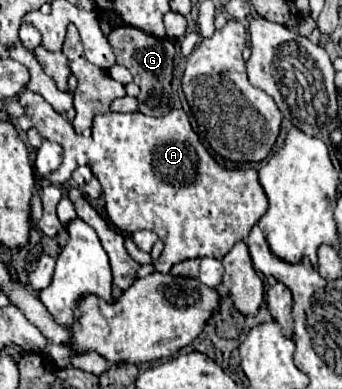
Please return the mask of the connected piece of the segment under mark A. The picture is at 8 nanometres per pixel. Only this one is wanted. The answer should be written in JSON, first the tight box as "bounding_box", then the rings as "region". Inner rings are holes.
{"bounding_box":[18,91,268,273],"region":[[[22,91],[18,95],[20,105],[24,105],[26,115],[32,117],[34,127],[40,131],[44,139],[56,141],[64,147],[66,161],[60,165],[58,171],[50,173],[48,177],[38,177],[38,181],[50,183],[64,183],[70,179],[72,171],[86,163],[94,177],[102,185],[102,199],[106,203],[108,219],[116,225],[116,229],[124,233],[134,233],[138,229],[150,229],[164,241],[164,251],[154,262],[155,271],[168,273],[176,263],[194,257],[214,257],[222,259],[236,241],[244,241],[250,229],[258,223],[258,219],[268,209],[268,197],[258,181],[256,171],[250,165],[244,167],[224,167],[220,165],[210,151],[204,147],[196,131],[190,127],[188,115],[182,109],[172,109],[164,117],[148,117],[140,111],[136,113],[102,113],[94,117],[92,137],[85,138],[78,135],[70,121],[58,115],[42,95],[34,91]]]}

